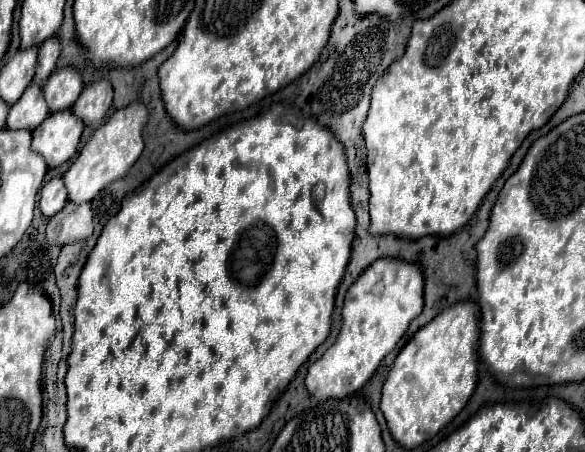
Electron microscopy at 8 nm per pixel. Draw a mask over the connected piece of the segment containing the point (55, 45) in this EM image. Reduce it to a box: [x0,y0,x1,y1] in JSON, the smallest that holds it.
[35,37,61,81]

